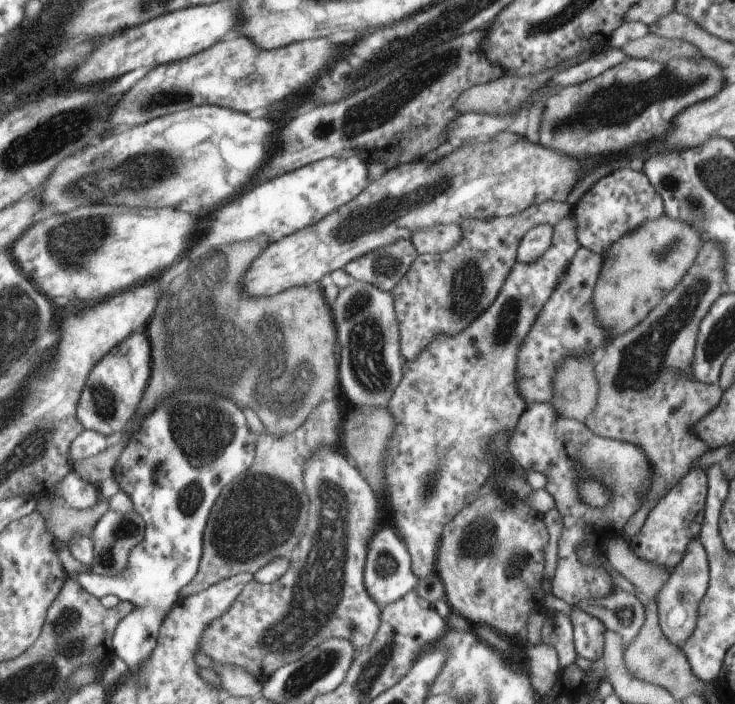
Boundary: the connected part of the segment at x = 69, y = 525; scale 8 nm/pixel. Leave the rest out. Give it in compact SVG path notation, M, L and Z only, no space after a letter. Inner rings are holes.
M60 497L55 500L42 498L36 506L36 510L48 519L48 526L55 538L67 546L79 535L91 537L97 521L100 521L109 509L109 498L101 498L98 503L84 505L82 509L69 506Z

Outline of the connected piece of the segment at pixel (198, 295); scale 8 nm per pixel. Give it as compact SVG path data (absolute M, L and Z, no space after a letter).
M266 234L259 235L258 237L253 237L249 240L239 241L236 243L229 243L223 247L216 247L215 254L211 256L211 262L205 262L205 258L199 258L195 262L191 262L191 266L188 266L187 270L180 275L176 276L165 290L162 300L160 302L160 307L156 309L155 316L147 326L147 335L152 343L152 380L149 383L148 389L144 394L143 400L139 402L139 408L135 410L135 414L131 416L130 424L125 428L125 430L119 434L115 443L109 445L107 450L99 452L97 456L93 458L87 458L87 460L79 460L77 463L72 463L73 471L80 477L84 478L85 481L97 485L101 480L106 478L114 477L114 473L117 466L117 461L120 458L122 450L130 442L133 442L135 436L138 434L138 430L142 427L142 422L145 416L150 415L161 402L161 398L165 398L167 394L171 394L177 386L185 386L185 378L193 378L193 386L201 387L204 384L207 385L212 390L221 390L221 394L229 394L229 398L237 398L237 402L241 402L241 412L245 414L247 418L247 426L249 430L255 432L256 434L261 434L265 430L271 432L273 435L284 435L291 434L293 430L297 430L298 426L304 424L308 420L309 416L315 412L317 406L321 404L325 399L335 398L335 394L339 391L340 383L340 367L337 366L337 359L335 350L335 341L337 341L337 330L333 330L333 323L331 322L331 316L329 316L329 308L325 306L325 300L317 288L317 283L311 283L302 288L287 289L282 293L272 297L251 297L249 293L246 293L240 284L242 276L250 269L251 263L270 245L269 238Z

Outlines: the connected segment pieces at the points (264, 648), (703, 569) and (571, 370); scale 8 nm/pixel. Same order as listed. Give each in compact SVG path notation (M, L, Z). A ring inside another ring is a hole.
M323 445L317 447L304 464L304 485L308 498L307 518L297 544L286 558L284 575L273 585L263 585L254 578L232 608L208 626L200 642L200 652L209 655L218 665L237 665L260 682L267 681L285 664L304 657L329 637L352 642L358 652L371 644L381 621L381 608L367 594L363 581L368 542L378 531L379 522L378 502L375 502L371 489L357 470L345 462L341 453ZM319 528L325 530L327 540L319 536Z
M693 537L688 542L688 549L684 557L672 568L668 579L663 583L660 591L654 596L658 625L663 636L678 649L681 649L693 632L696 625L696 612L699 601L703 598L708 583L708 562L706 552L700 541Z
M599 353L589 357L569 356L552 378L552 397L549 403L564 419L583 423L596 405L598 384L595 366Z

